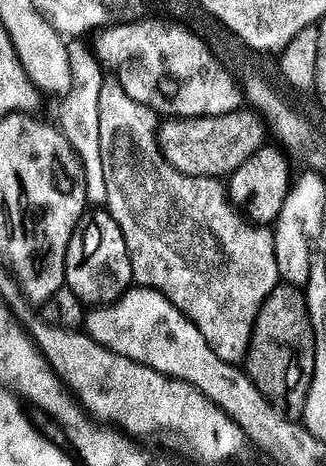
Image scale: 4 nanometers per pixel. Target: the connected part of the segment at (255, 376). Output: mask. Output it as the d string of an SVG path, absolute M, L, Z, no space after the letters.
M281 282L268 295L258 309L249 346L249 354L244 371L256 387L273 404L283 401L289 388L289 372L293 362L292 356L308 329L308 315L306 313L305 295L302 289L289 283Z

